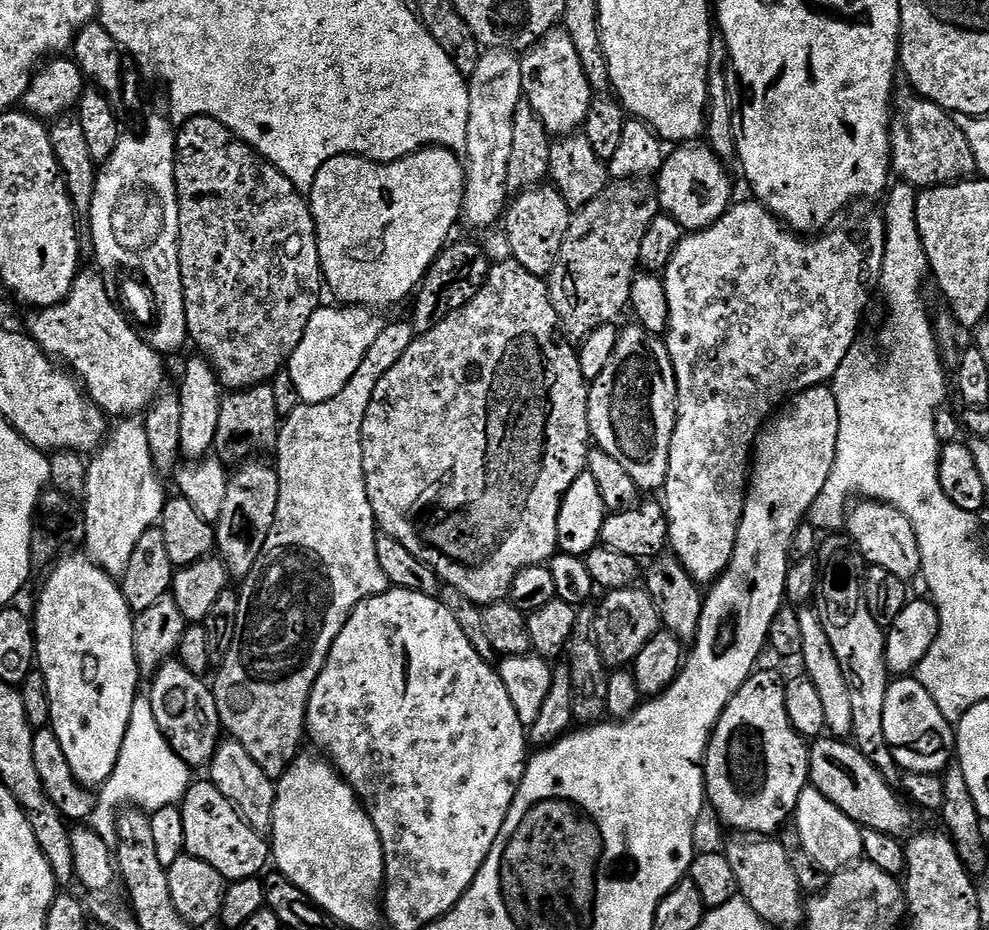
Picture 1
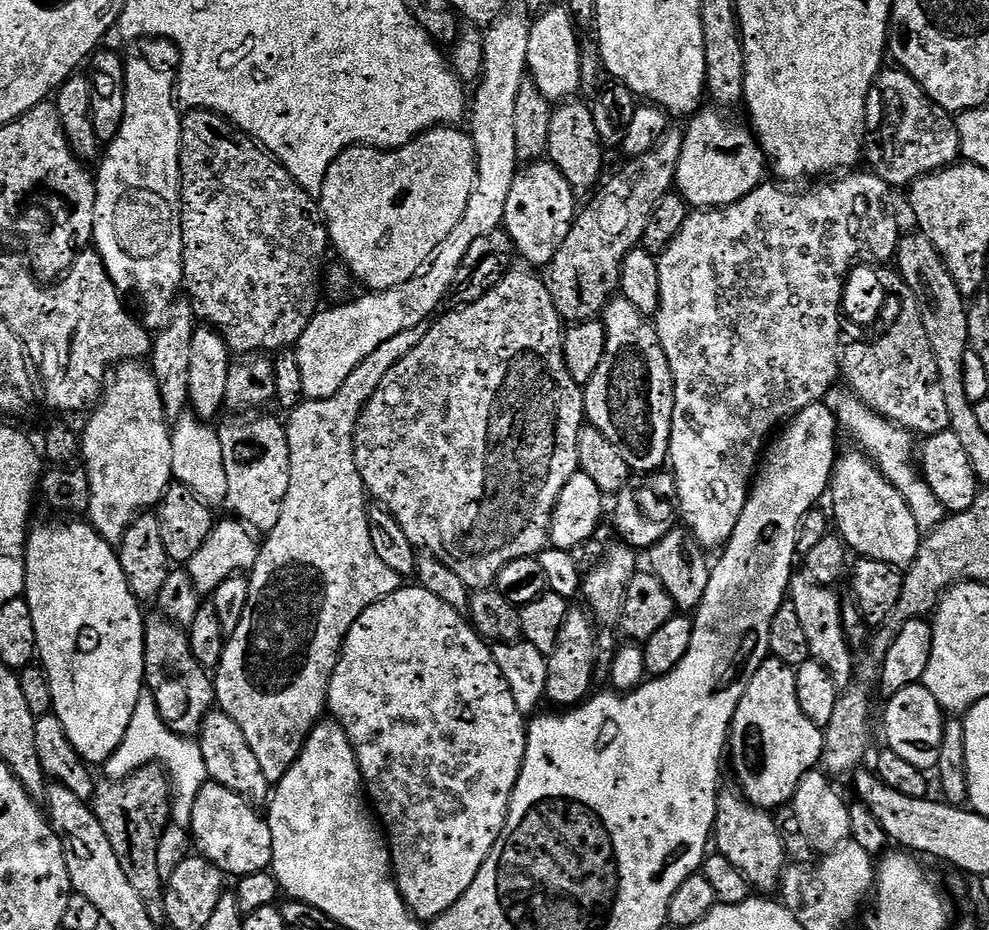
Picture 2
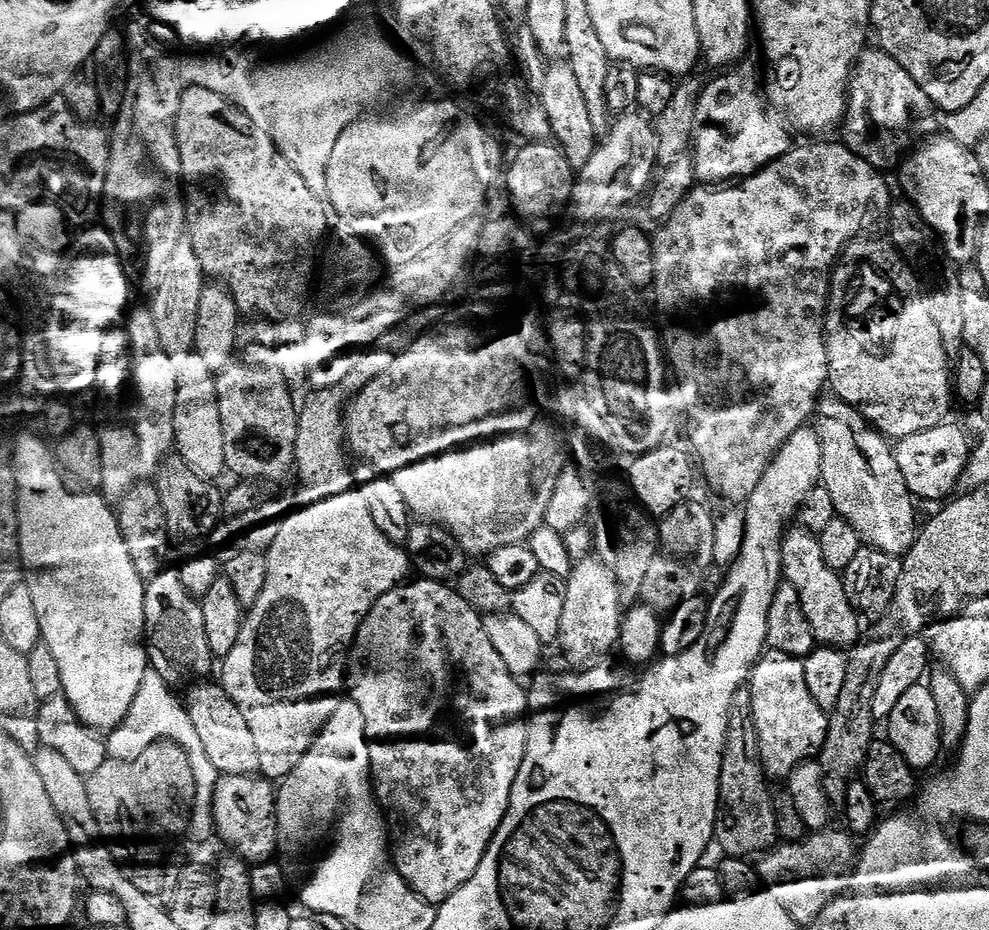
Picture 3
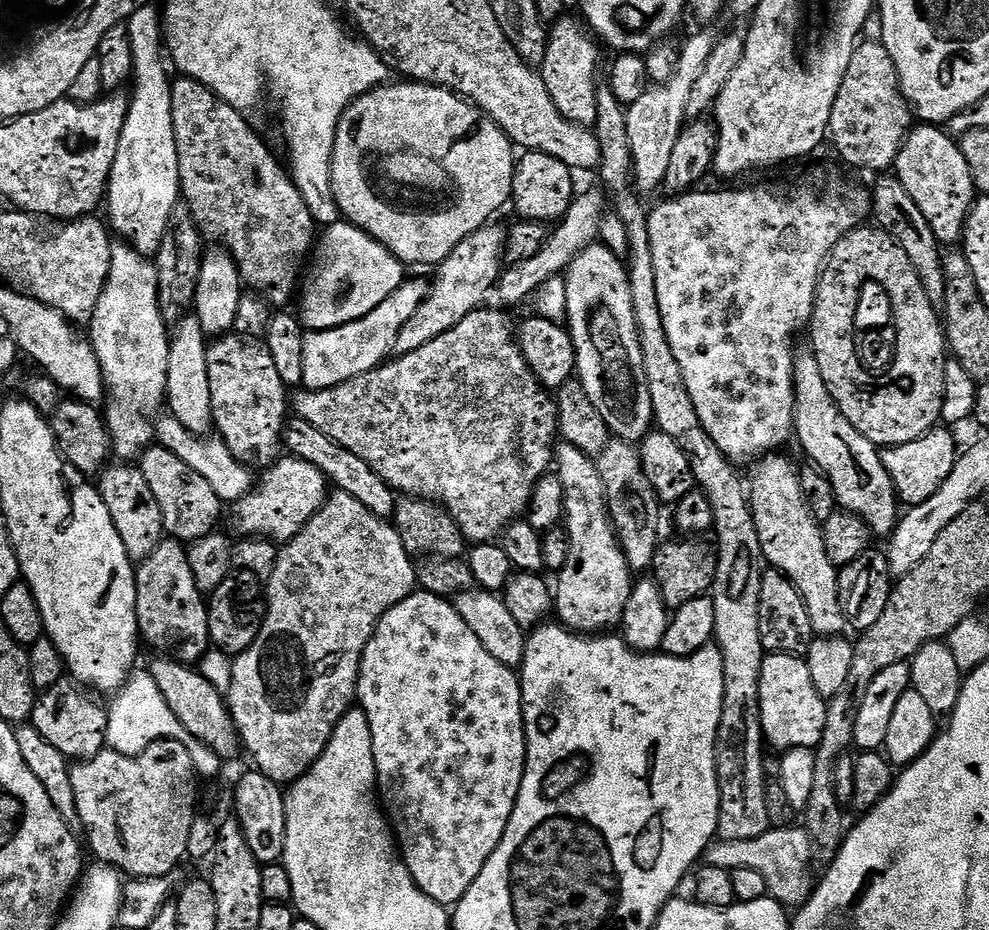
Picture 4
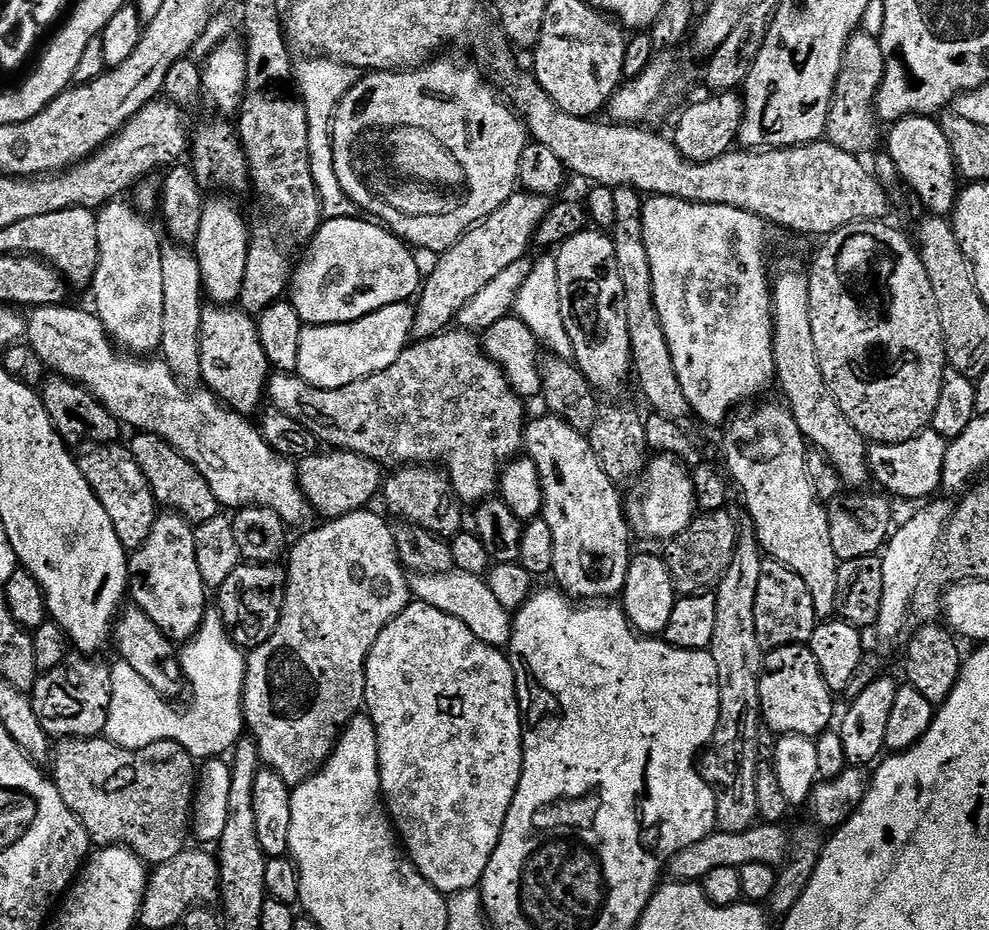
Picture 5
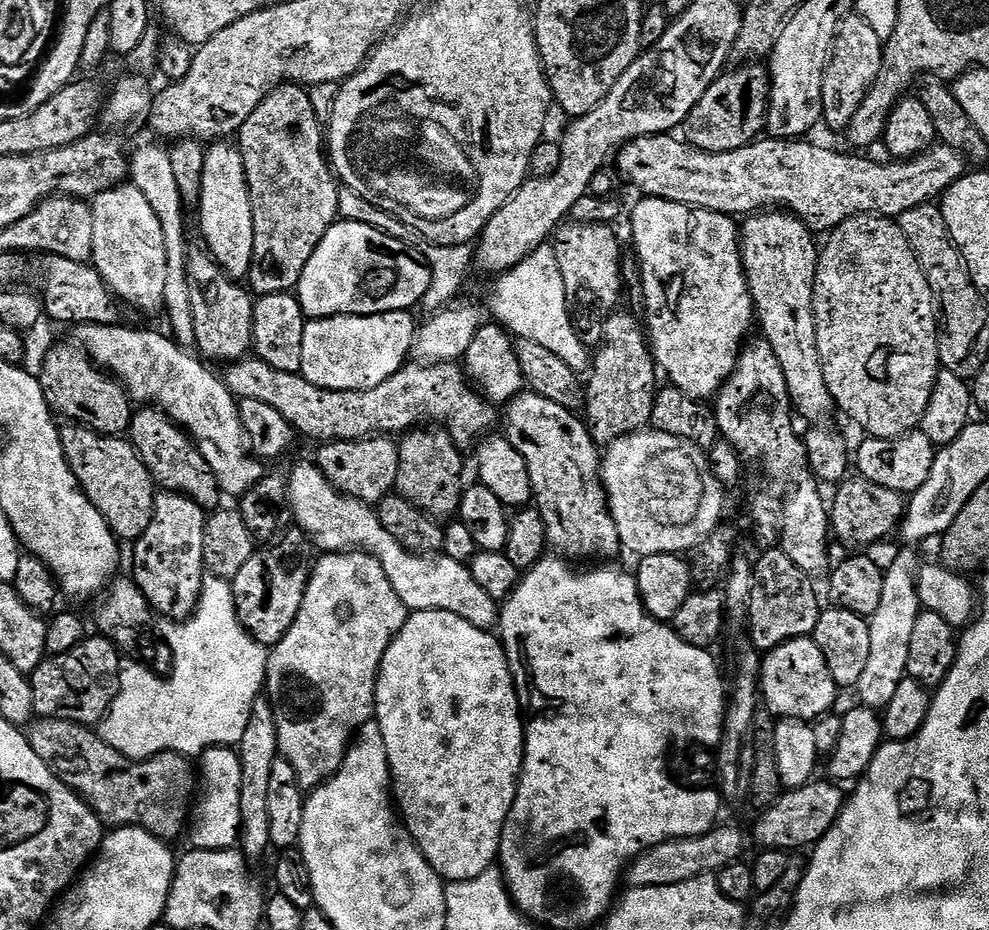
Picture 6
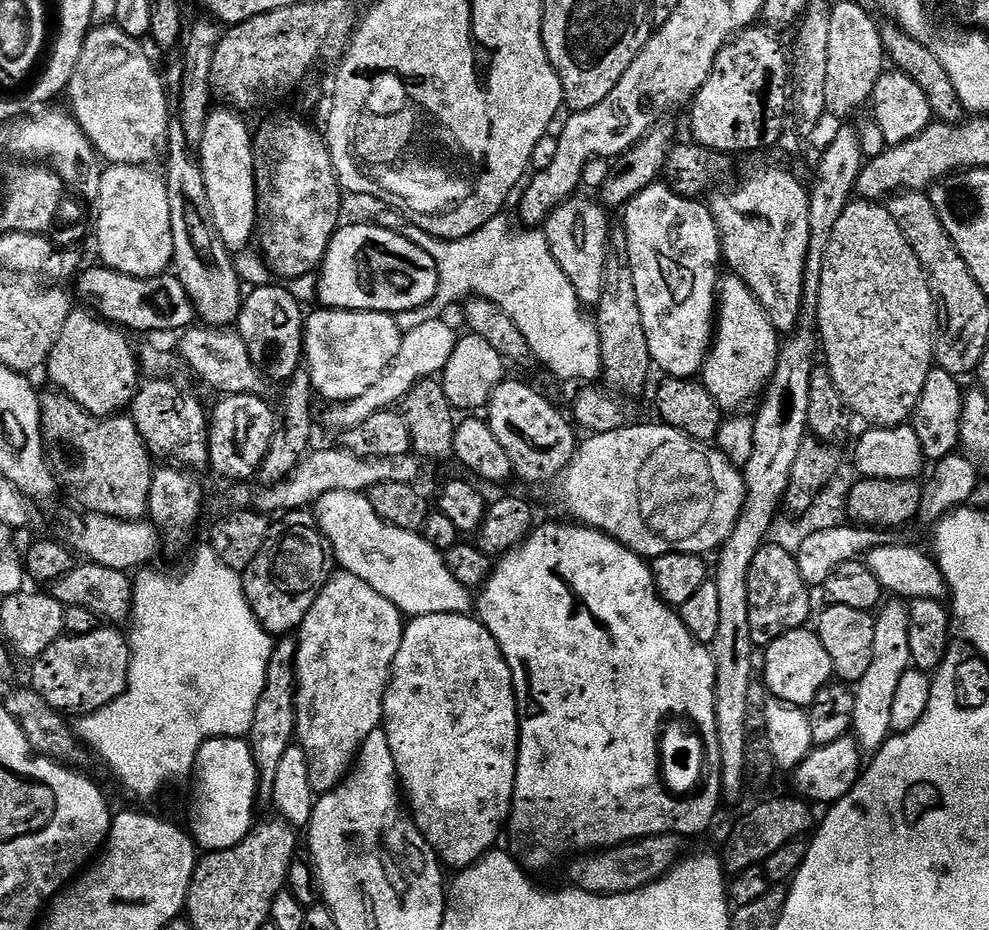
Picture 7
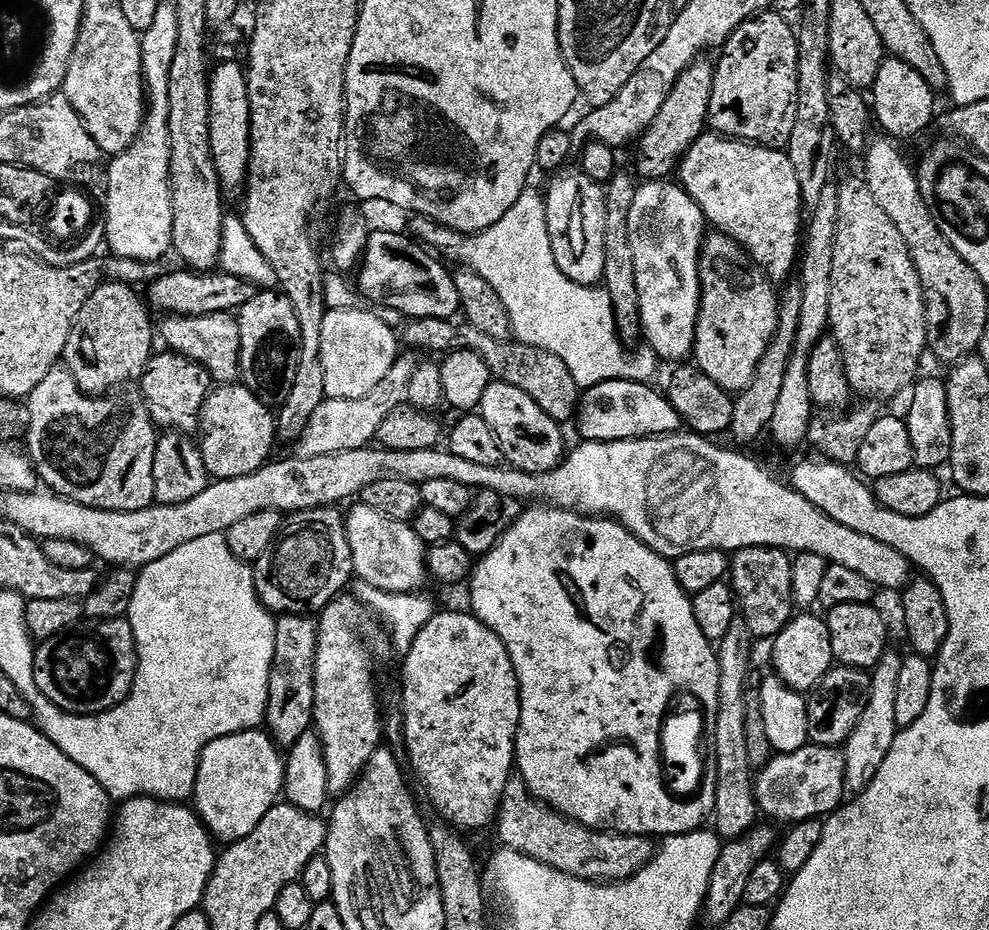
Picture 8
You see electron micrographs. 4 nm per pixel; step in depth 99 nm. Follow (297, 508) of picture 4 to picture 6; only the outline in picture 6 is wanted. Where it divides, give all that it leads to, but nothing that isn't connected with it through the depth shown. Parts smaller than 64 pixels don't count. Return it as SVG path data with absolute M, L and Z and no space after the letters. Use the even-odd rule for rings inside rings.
M377 434L367 440L334 440L321 443L319 448L320 453L314 456L316 467L344 496L376 506L387 496L393 495L398 478L400 449L391 435Z

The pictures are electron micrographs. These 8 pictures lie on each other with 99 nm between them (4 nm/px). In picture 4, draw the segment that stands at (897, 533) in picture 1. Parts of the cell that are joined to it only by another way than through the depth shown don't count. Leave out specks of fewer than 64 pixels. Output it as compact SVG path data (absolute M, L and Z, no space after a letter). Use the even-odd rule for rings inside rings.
M800 354L794 366L794 390L796 391L795 439L800 439L811 463L830 482L836 495L836 503L845 512L852 512L866 522L873 537L891 537L902 515L896 487L880 457L881 449L870 442L838 410L838 402L826 390L822 370L811 354Z

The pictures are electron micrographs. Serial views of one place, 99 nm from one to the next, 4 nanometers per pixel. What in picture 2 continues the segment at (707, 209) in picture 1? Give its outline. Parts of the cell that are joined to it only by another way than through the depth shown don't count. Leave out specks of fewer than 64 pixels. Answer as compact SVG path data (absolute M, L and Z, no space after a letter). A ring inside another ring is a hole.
M711 111L695 113L687 121L688 128L683 129L682 158L678 158L674 188L692 210L725 208L746 198L766 180L764 151L756 143L755 135L743 123L731 124L724 117L727 115Z

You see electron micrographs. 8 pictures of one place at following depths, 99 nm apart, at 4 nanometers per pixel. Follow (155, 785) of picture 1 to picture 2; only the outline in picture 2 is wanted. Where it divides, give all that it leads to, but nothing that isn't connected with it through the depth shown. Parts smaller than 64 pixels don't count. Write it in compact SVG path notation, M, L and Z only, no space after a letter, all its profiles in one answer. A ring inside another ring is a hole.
M145 690L138 698L138 706L134 706L134 718L130 718L130 726L126 730L126 738L122 738L122 746L114 750L114 754L102 766L109 781L125 780L140 768L163 766L172 782L174 793L174 823L191 829L194 814L194 798L198 798L198 790L207 784L208 771L202 758L202 750L195 739L185 738L171 732L166 722L158 714L158 706L151 692Z

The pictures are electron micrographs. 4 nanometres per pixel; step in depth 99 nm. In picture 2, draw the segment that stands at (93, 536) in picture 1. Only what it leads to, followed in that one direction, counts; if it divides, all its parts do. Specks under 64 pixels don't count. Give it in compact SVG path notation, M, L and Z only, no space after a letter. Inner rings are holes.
M140 362L116 365L110 379L104 385L99 404L88 418L84 432L82 428L82 464L90 482L90 506L86 520L107 544L116 546L126 534L126 530L136 521L137 516L159 505L160 499L166 495L174 480L172 429L164 412L158 394L158 382L152 376L151 367Z

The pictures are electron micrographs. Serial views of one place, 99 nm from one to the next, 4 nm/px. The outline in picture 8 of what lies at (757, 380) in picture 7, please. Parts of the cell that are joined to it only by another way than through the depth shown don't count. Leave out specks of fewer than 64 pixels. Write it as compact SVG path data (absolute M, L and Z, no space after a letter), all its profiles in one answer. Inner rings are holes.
M718 231L705 235L700 248L700 313L696 323L694 364L704 371L706 378L718 382L722 390L733 394L746 390L754 378L754 370L758 370L758 362L762 362L762 354L766 354L766 346L770 346L774 338L780 301L777 289L772 288L775 288L773 281L768 279L760 265L755 264L741 244Z

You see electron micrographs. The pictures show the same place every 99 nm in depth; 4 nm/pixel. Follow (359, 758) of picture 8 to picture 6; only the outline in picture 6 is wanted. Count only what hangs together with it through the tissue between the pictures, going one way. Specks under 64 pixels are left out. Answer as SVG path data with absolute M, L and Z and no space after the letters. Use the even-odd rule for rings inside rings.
M329 552L313 563L302 610L298 610L294 626L286 630L277 644L271 645L266 673L266 696L278 726L280 756L294 766L301 788L314 789L334 776L342 766L356 731L373 719L382 658L409 615L410 609L394 594L386 570L382 570L378 558L369 552Z

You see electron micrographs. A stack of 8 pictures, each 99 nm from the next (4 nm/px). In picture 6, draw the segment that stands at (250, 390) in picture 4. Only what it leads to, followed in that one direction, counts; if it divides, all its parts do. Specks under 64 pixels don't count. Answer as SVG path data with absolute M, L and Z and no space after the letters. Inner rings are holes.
M193 247L188 254L186 274L190 282L190 306L194 306L195 347L205 361L224 360L235 362L243 360L253 351L252 327L254 326L254 296L243 283L231 280L218 266L218 262L203 247Z

